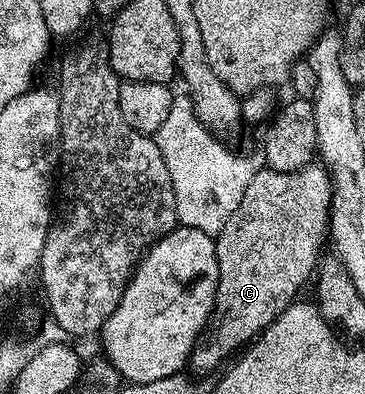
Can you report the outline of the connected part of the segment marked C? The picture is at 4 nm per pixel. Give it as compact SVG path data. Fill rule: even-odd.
M313 162L305 166L304 168L298 169L297 172L273 172L271 170L263 170L264 172L257 171L255 175L252 177L252 181L250 182L250 186L246 186L246 194L242 194L242 202L238 202L238 210L234 210L234 214L230 214L230 222L226 222L226 226L222 226L222 230L220 233L215 236L215 242L216 242L216 257L218 258L218 290L216 291L216 306L212 309L212 319L210 321L210 330L205 331L203 335L201 335L200 339L197 340L196 345L192 348L192 354L190 357L190 368L193 373L196 374L210 374L208 372L212 371L214 368L218 367L220 363L223 362L223 360L231 361L233 359L232 352L239 353L241 349L243 349L245 346L252 343L253 340L256 339L257 336L260 335L260 333L265 332L266 329L269 328L269 326L274 323L274 321L281 316L289 307L294 303L294 301L297 299L296 296L300 292L300 287L303 286L304 283L311 281L314 276L314 271L316 270L318 266L318 261L321 259L322 251L320 252L320 247L323 246L324 240L325 244L326 241L329 239L330 236L330 224L329 224L329 218L332 214L332 178L330 175L330 172L327 167L323 163L320 162Z

